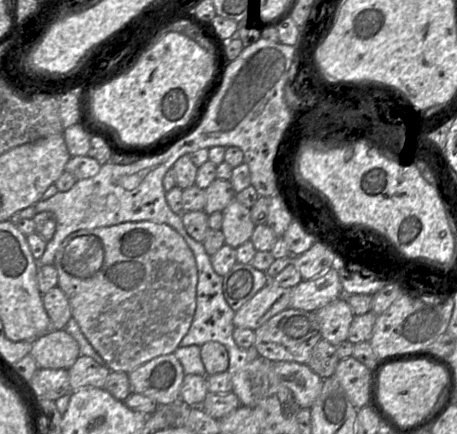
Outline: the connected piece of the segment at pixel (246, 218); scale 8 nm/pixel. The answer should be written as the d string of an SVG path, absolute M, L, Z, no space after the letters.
M234 199L222 210L221 231L225 244L237 248L250 240L255 225L251 220L250 208Z

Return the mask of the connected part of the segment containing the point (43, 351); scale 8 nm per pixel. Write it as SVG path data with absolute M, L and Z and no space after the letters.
M61 329L34 339L30 355L38 368L69 369L80 356L80 350L77 341Z

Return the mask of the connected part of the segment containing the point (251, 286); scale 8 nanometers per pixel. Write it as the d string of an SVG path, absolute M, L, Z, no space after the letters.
M236 262L223 276L223 295L235 312L247 303L259 290L268 284L270 278L264 271L250 263Z

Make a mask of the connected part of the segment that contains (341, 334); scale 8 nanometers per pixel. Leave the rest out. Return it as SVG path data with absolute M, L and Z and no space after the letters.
M344 296L331 301L314 313L322 339L334 346L347 340L354 314Z

